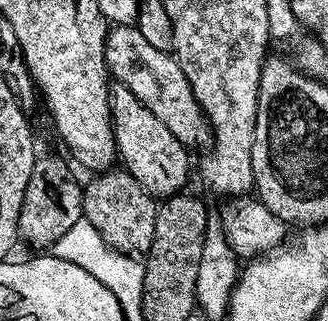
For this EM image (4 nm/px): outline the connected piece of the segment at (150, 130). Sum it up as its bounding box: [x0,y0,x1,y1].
[108,83,189,198]

